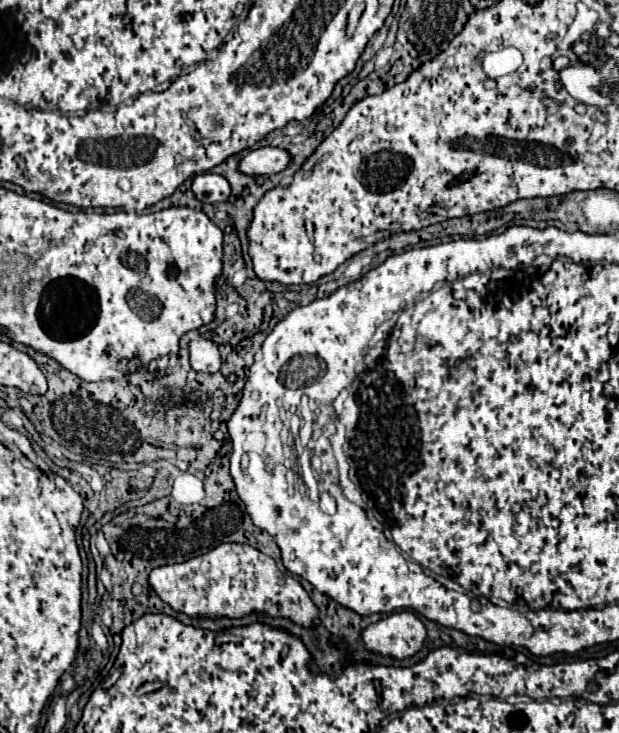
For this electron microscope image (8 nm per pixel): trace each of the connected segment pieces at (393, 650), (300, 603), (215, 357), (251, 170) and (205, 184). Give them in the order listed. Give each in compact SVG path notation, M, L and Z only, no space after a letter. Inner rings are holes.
M397 612L369 624L361 632L363 646L375 654L405 660L421 650L427 636L423 622L411 612Z
M221 544L201 556L185 560L181 564L153 568L149 574L149 586L165 604L169 604L173 610L183 612L191 618L195 618L195 616L211 618L211 620L215 620L215 618L243 618L251 612L263 612L263 614L267 612L273 618L289 618L297 626L303 626L303 628L311 628L319 620L319 610L311 602L311 598L307 596L303 586L291 574L281 572L271 556L267 556L247 544Z
M199 338L189 342L189 352L191 352L191 368L195 372L203 374L215 374L221 368L221 356L217 346L211 340Z
M265 146L251 150L239 162L239 170L243 174L277 174L283 172L291 164L291 154L281 148Z
M205 172L195 176L193 192L197 200L201 200L203 204L217 204L217 202L227 202L227 198L231 196L231 186L227 178L213 172Z

